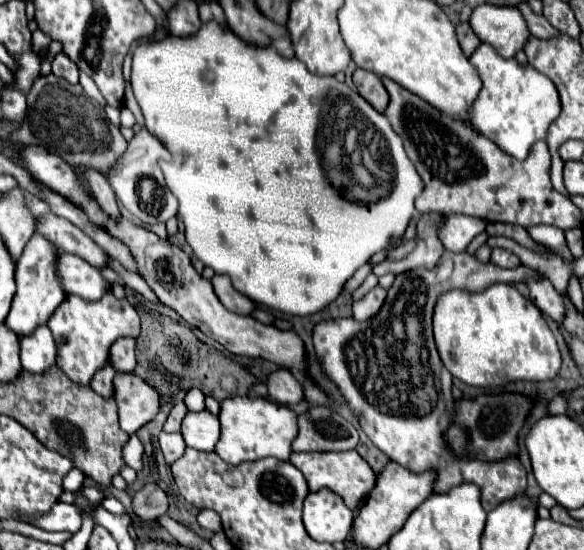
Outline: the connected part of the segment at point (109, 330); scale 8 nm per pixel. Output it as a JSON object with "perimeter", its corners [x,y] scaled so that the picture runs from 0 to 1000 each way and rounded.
{"perimeter":[[[180,531],[166,549],[146,549],[128,538],[115,538],[91,567],[80,593],[98,622],[98,665],[132,698],[152,702],[159,680],[173,665],[187,665],[187,636],[207,611],[238,611],[241,578],[231,556],[217,542],[197,542],[193,531]]]}

